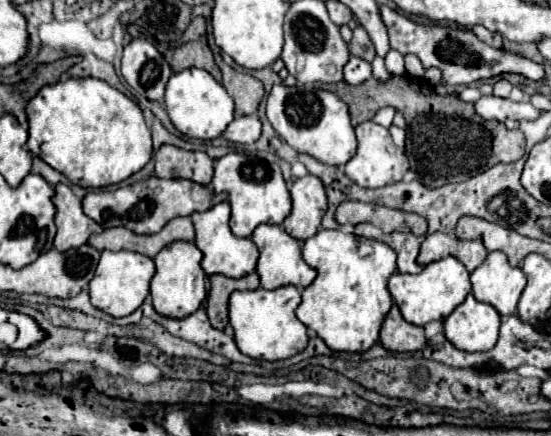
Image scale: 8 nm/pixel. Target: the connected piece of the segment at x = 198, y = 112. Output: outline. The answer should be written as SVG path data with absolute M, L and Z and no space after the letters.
M187 68L169 78L165 88L165 110L181 134L189 138L213 140L221 136L233 120L233 98L209 72L201 68Z

